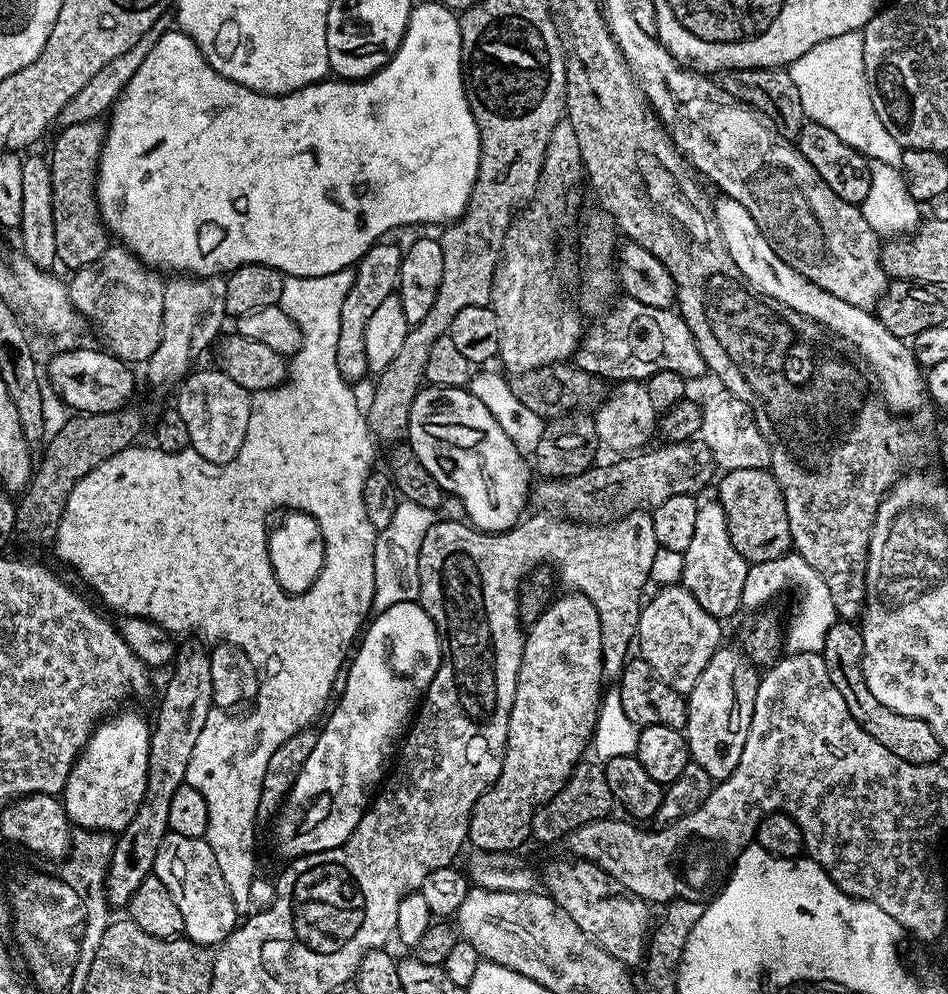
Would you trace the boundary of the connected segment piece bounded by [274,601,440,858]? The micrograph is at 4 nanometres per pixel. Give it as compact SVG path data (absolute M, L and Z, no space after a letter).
M398 602L371 617L351 657L346 690L338 695L336 709L334 704L327 713L323 721L324 729L319 729L314 750L310 750L310 758L306 758L294 786L284 798L284 805L274 817L276 848L282 855L288 856L287 858L305 856L311 852L337 848L348 841L350 834L364 817L378 785L385 779L386 769L398 748L396 739L405 735L439 665L440 635L430 614L420 603Z

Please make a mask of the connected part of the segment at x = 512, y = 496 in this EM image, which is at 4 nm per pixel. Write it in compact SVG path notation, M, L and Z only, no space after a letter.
M421 387L411 404L406 438L441 489L462 500L473 527L493 533L506 532L516 526L530 496L522 454L484 402L469 389Z

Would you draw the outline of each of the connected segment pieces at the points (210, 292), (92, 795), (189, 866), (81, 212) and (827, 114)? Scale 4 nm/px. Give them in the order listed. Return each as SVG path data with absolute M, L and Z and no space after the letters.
M177 275L176 280L168 280L164 285L164 313L162 314L162 338L158 342L158 350L154 350L152 357L146 361L148 368L148 380L156 388L168 388L179 385L184 377L193 371L196 359L204 351L213 347L214 341L221 335L226 313L226 279L223 275L218 276L189 276Z
M117 711L92 731L68 775L62 793L68 819L78 828L99 828L118 834L134 818L142 794L146 794L146 766L152 730L136 712Z
M169 830L166 838L162 838L162 846L158 846L152 871L162 886L170 890L170 898L174 898L178 910L182 910L183 935L187 939L193 940L195 944L219 946L236 929L238 909L207 839Z
M97 118L65 124L52 144L52 185L54 186L54 235L58 246L57 261L68 270L90 266L94 258L110 247L110 233L100 217L96 201L96 174L100 166L100 151L104 148L106 124Z
M860 32L838 34L838 38L818 42L790 65L790 71L808 120L818 122L825 133L840 139L844 148L858 150L869 161L899 165L900 143L882 126L882 118L874 110L872 89L864 73L864 37Z

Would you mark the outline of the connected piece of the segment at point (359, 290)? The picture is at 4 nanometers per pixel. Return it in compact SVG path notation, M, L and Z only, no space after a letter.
M377 242L364 251L354 268L352 285L342 302L342 318L338 330L338 370L349 382L365 379L369 371L366 358L366 324L382 300L397 291L404 253L401 245Z

